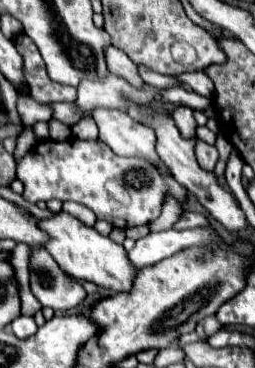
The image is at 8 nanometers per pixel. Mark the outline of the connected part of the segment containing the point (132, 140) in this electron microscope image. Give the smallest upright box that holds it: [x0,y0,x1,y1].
[91,106,169,172]

